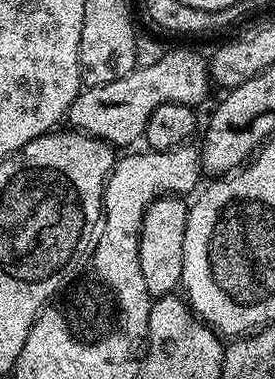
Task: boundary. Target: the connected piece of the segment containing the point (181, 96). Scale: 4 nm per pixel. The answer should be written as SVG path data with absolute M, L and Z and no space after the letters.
M169 49L166 50L162 59L155 61L155 65L136 66L131 73L127 73L127 77L119 77L110 83L86 86L77 96L76 101L69 106L67 123L74 131L82 131L84 135L93 135L114 148L120 149L120 147L125 147L128 143L133 143L136 139L140 140L144 136L147 121L151 117L151 113L155 113L155 109L159 109L159 105L182 103L188 107L196 108L197 103L203 102L208 97L209 87L211 88L211 80L206 56L196 55L193 51Z

